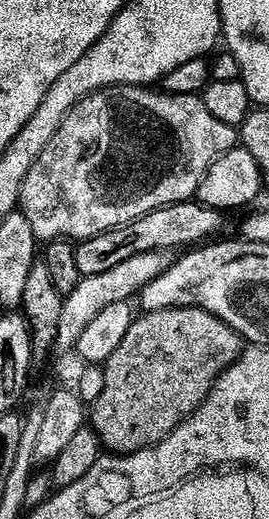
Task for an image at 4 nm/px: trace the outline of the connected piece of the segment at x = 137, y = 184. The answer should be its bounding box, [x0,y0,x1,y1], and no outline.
[20,85,239,243]

